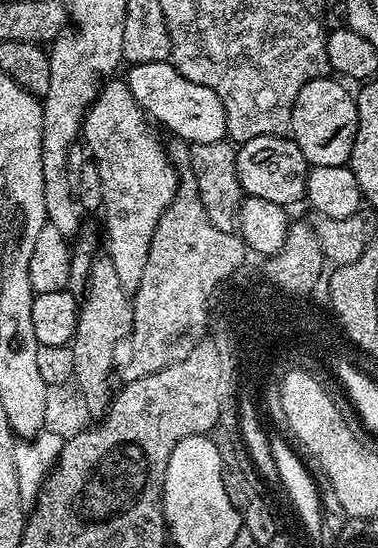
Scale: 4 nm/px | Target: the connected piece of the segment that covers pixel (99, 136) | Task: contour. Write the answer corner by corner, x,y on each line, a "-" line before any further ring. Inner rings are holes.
111,77
99,88
83,118
82,142
101,177
104,195
175,195
179,174
167,156
164,140
155,136
156,128
137,105
126,82

